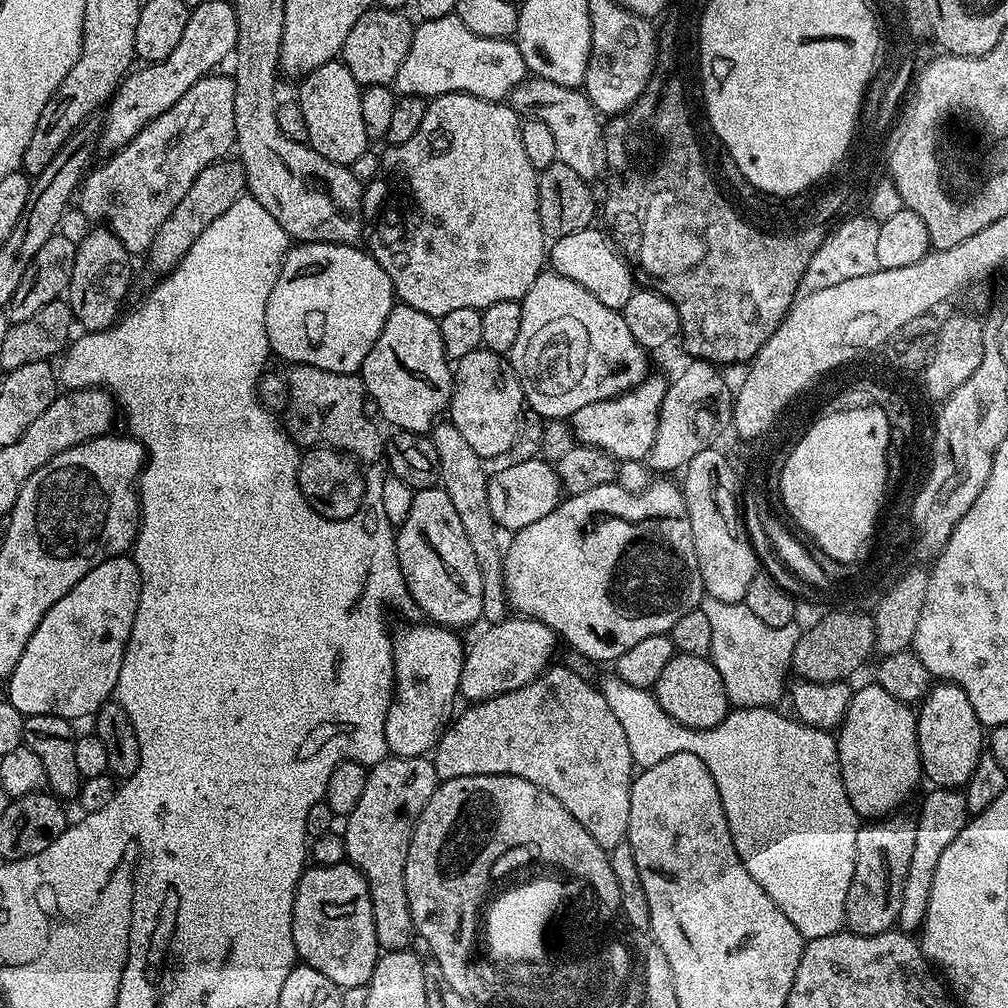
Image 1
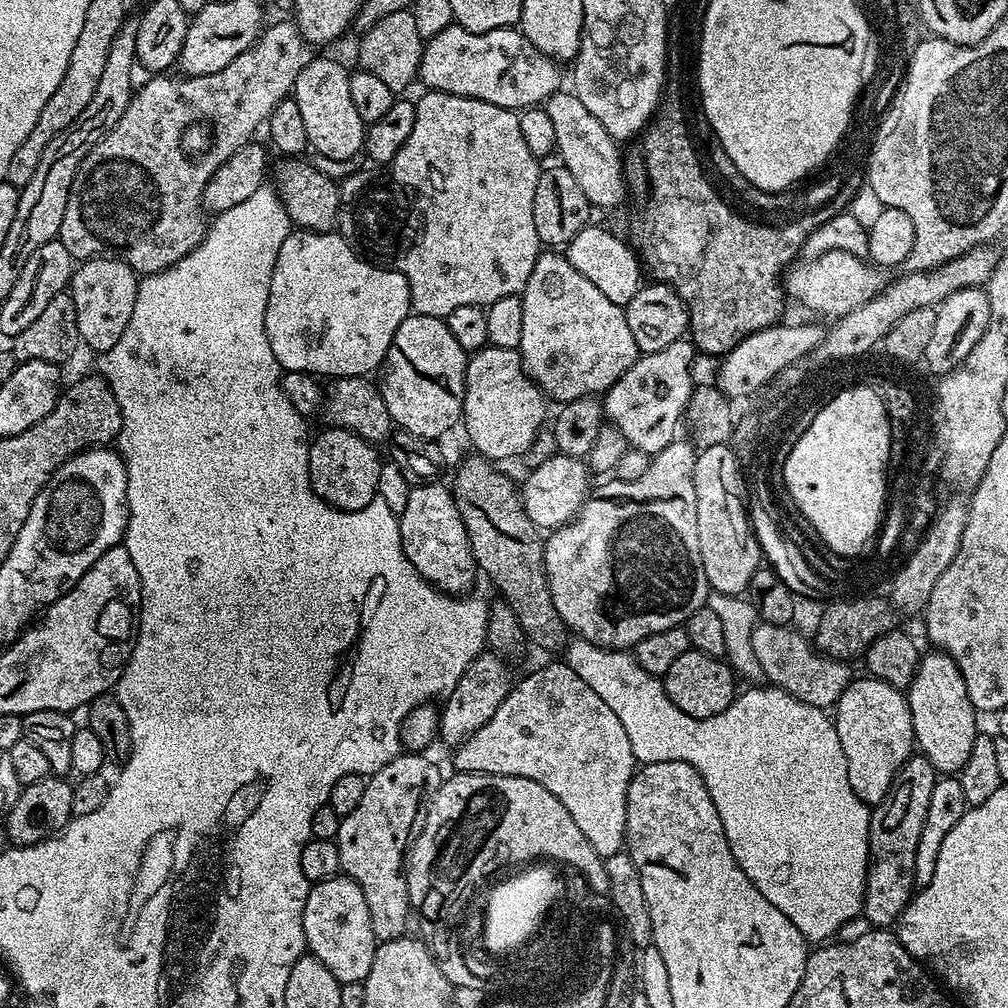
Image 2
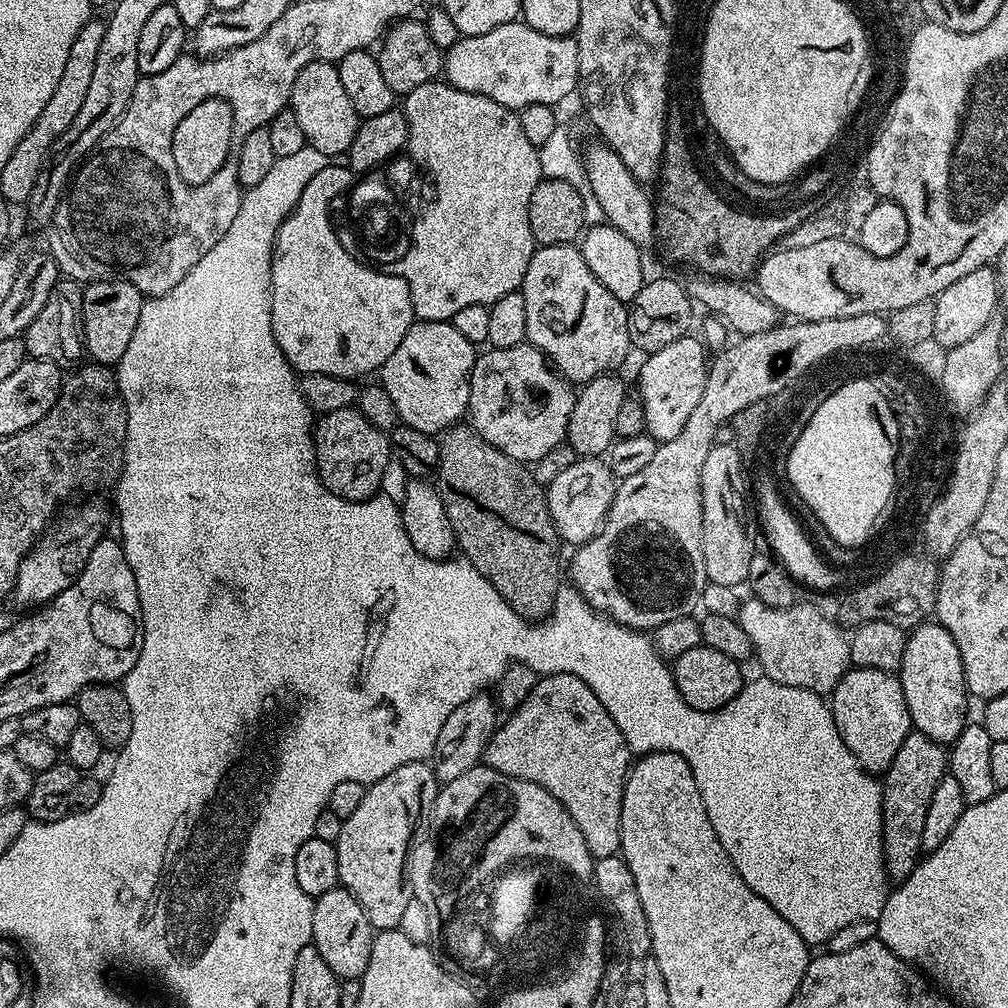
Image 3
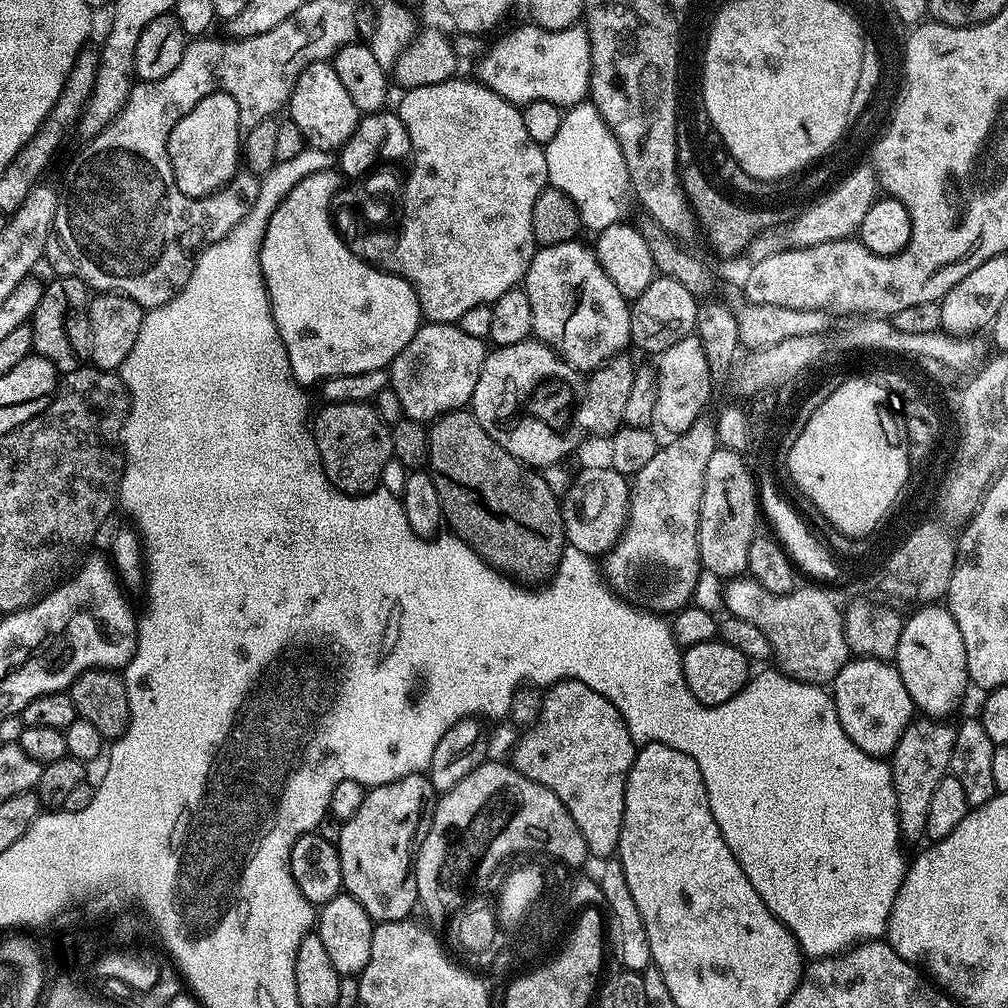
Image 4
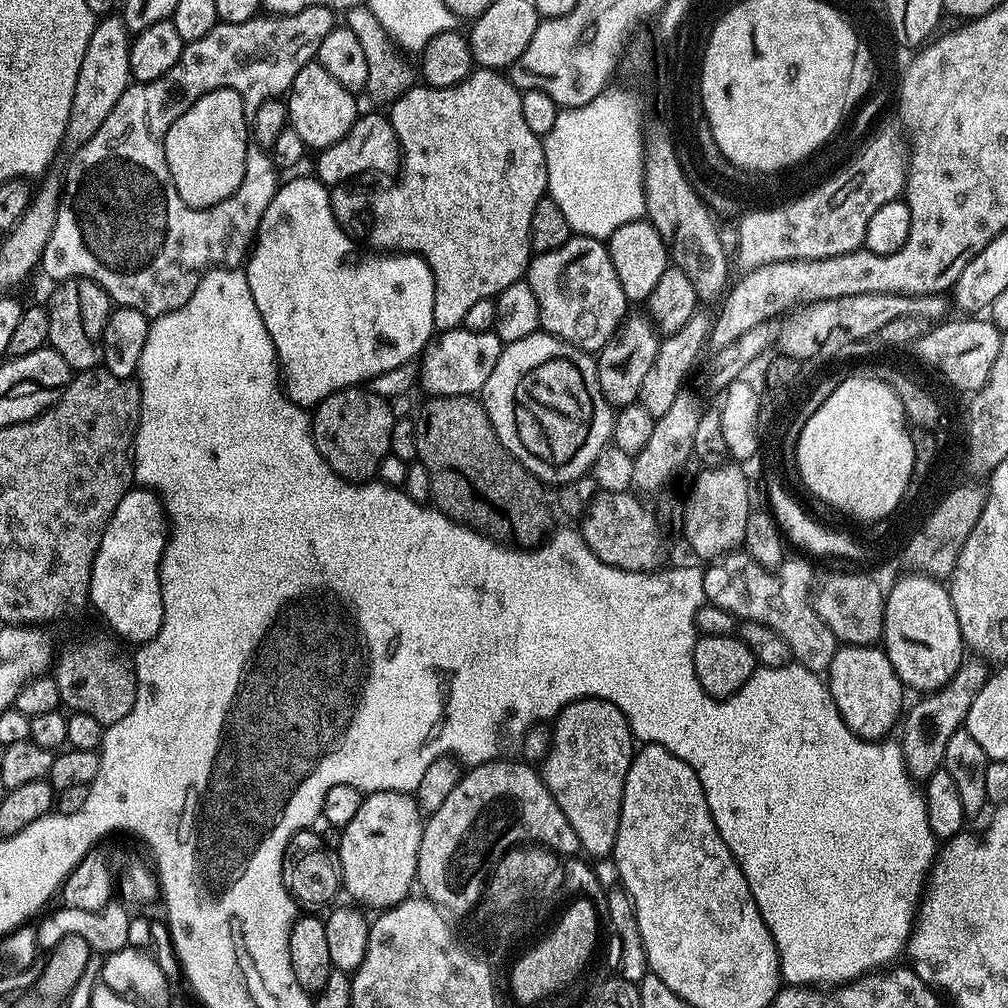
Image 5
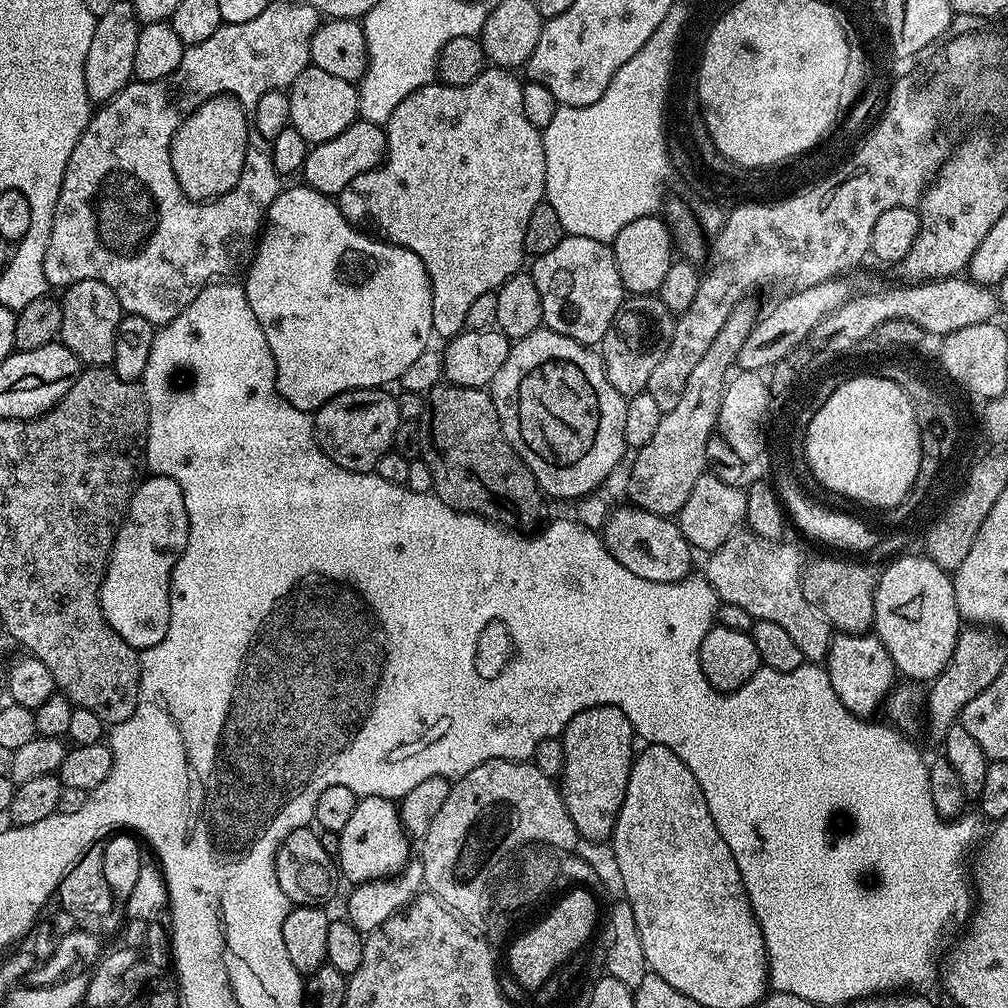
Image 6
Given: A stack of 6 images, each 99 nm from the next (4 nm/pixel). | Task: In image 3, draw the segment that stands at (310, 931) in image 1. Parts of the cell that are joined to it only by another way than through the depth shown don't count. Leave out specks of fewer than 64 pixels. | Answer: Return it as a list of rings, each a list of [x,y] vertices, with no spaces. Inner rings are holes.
[[[338,886],[314,900],[314,930],[312,943],[318,954],[326,958],[326,966],[334,970],[341,981],[359,980],[370,962],[374,930],[362,910],[362,906],[343,886]]]

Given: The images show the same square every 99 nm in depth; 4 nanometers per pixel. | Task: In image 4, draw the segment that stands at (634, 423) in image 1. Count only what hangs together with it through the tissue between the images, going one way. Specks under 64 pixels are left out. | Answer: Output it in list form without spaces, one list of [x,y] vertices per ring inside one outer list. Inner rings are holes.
[[[693,334],[679,340],[658,356],[660,397],[656,403],[655,423],[661,424],[668,434],[679,434],[690,430],[696,420],[705,415],[704,396],[713,395],[714,389],[705,368],[702,342]]]

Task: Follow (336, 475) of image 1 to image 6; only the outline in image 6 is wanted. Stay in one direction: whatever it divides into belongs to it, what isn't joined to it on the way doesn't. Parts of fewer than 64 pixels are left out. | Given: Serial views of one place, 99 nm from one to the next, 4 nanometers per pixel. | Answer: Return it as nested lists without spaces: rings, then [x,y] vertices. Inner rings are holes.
[[[355,388],[328,400],[314,413],[314,435],[322,451],[351,472],[375,472],[378,462],[393,451],[401,422],[397,397],[384,388]]]

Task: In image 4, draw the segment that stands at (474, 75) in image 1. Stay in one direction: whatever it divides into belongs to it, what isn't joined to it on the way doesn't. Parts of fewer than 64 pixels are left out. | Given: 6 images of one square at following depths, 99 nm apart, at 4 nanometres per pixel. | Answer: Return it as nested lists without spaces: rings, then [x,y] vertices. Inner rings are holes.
[[[525,22],[492,50],[490,48],[478,64],[480,83],[517,106],[535,100],[554,102],[561,106],[578,104],[589,95],[588,83],[592,73],[588,29],[573,26],[566,30],[546,30],[537,24]]]

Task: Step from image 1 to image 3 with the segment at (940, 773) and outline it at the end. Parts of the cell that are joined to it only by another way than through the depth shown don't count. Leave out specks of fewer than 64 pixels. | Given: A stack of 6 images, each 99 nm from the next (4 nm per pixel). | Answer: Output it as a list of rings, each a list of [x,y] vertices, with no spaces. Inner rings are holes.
[[[925,622],[911,629],[904,657],[898,669],[900,685],[906,694],[912,727],[939,744],[950,746],[962,734],[968,716],[970,693],[964,681],[962,654],[958,642],[939,622]]]

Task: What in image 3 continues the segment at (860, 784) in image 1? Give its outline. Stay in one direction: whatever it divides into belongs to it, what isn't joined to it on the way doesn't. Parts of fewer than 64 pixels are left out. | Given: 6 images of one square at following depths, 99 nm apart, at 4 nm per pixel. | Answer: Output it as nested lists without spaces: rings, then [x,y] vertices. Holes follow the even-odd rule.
[[[853,666],[831,692],[830,707],[842,742],[846,742],[850,754],[854,754],[864,770],[873,774],[887,772],[890,762],[894,762],[894,754],[898,754],[898,746],[913,731],[899,675]]]

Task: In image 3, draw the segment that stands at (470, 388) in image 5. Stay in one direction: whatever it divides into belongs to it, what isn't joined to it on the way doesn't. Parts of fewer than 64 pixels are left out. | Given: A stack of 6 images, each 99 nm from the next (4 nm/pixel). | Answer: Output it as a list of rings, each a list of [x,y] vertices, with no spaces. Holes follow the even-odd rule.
[[[416,320],[406,330],[406,338],[398,342],[398,350],[386,358],[378,373],[379,383],[390,394],[390,402],[394,402],[399,423],[405,428],[422,430],[429,434],[440,434],[465,419],[470,402],[470,381],[474,362],[478,355],[477,345],[470,343],[458,330],[454,330],[451,322],[446,320]]]

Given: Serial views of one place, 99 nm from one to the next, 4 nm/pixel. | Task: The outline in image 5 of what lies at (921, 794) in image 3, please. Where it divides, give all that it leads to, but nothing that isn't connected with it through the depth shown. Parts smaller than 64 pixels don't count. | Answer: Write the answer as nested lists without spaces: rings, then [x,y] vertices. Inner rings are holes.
[[[965,659],[954,674],[954,678],[946,682],[946,686],[942,686],[937,692],[921,695],[920,701],[912,709],[911,707],[907,709],[902,720],[904,733],[898,736],[898,743],[904,755],[904,765],[913,781],[926,782],[939,768],[943,768],[946,742],[950,742],[950,734],[957,732],[963,725],[978,690],[986,686],[989,675],[989,665],[983,659]]]

